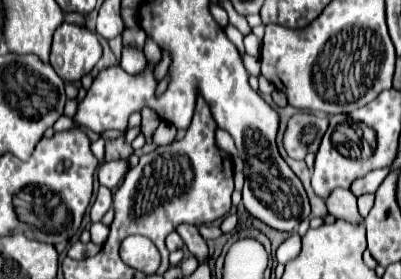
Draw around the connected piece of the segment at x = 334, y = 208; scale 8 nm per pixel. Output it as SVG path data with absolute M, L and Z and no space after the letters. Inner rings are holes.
M336 188L324 202L326 202L328 214L332 214L334 218L342 218L348 222L362 222L362 216L358 214L358 208L356 208L356 196L350 190Z

